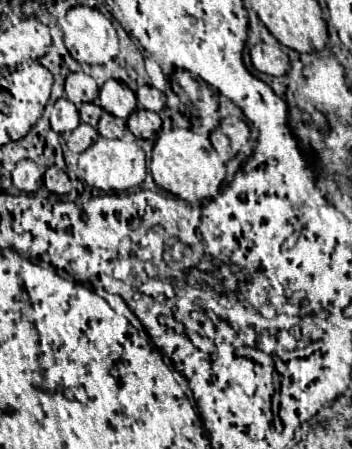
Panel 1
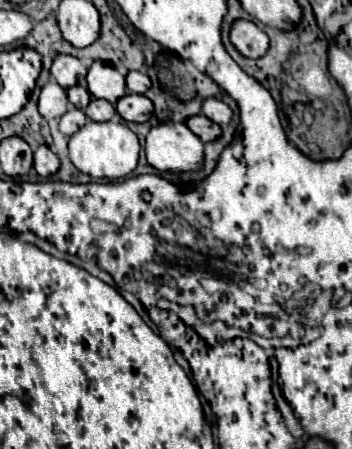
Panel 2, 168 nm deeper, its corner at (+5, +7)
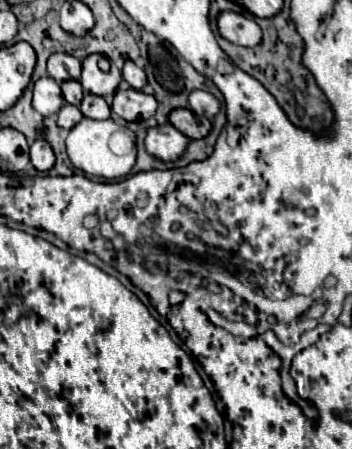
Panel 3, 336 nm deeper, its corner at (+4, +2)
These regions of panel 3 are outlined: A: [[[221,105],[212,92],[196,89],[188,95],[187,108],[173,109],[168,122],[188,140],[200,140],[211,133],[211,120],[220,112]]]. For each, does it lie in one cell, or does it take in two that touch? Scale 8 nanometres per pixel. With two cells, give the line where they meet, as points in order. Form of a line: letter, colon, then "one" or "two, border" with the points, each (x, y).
A: two, border (187, 108), (197, 115), (206, 116), (210, 120)

